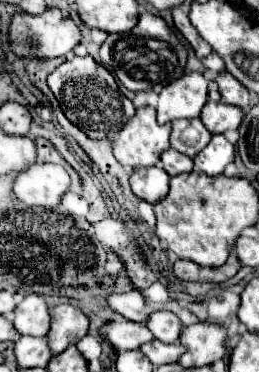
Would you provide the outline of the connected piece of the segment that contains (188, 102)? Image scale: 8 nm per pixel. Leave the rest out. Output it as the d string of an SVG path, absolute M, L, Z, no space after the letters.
M186 73L160 91L158 123L174 119L200 117L202 107L208 101L208 79L202 73Z

